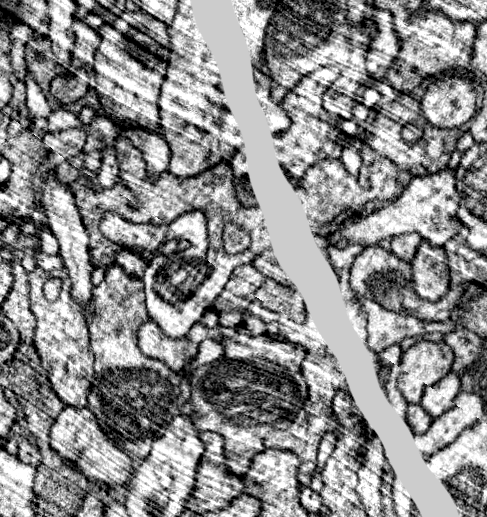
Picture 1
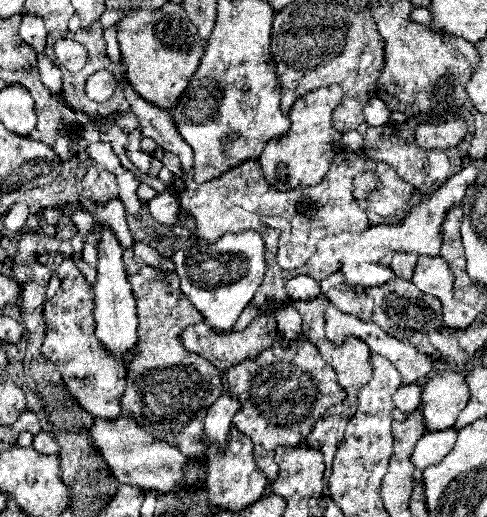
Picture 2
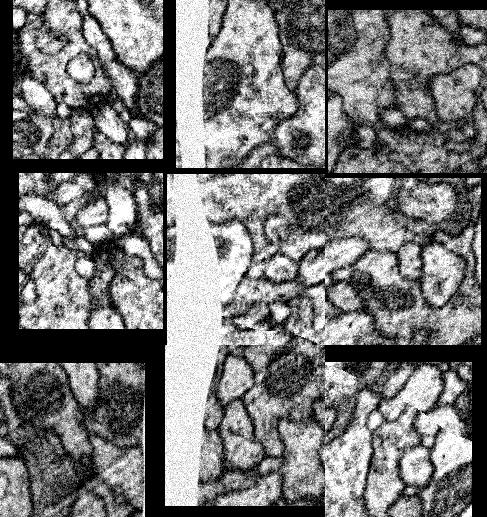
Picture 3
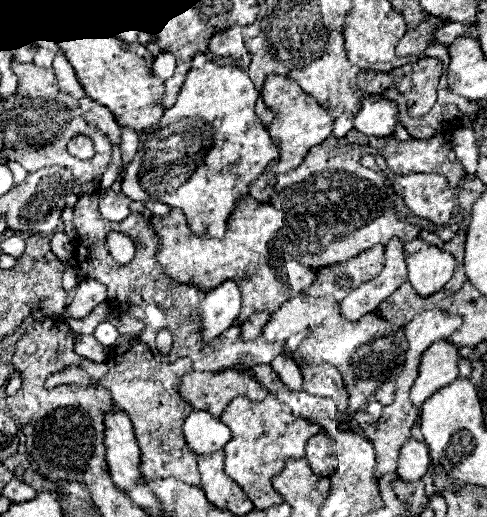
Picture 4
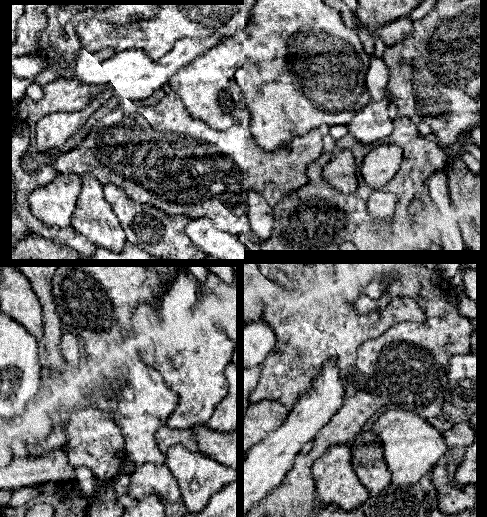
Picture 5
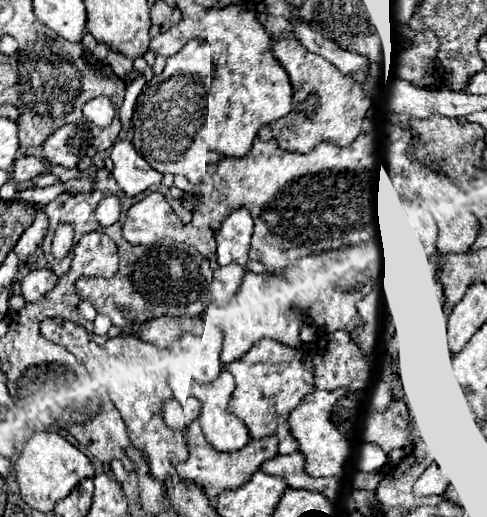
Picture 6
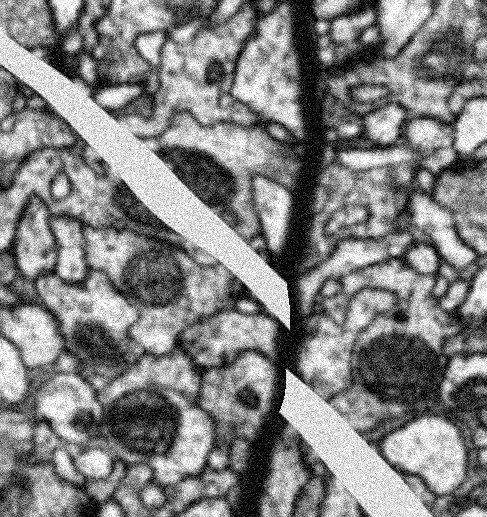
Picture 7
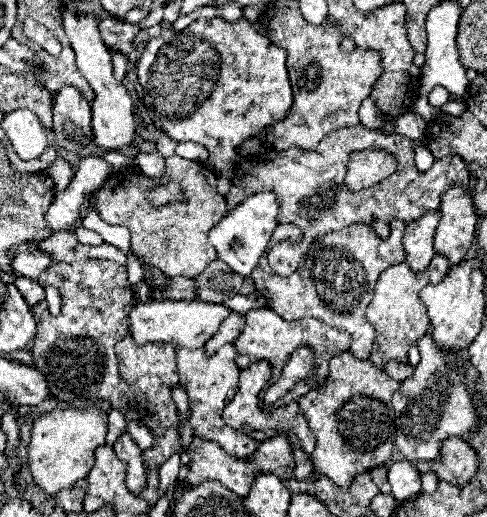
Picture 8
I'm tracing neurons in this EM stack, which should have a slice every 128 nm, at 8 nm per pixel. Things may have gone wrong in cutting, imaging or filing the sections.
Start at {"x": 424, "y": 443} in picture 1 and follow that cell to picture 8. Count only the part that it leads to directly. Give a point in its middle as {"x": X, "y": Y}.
{"x": 405, "y": 481}

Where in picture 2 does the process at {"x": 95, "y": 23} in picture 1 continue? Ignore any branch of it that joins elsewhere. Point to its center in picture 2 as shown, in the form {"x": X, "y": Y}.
{"x": 114, "y": 54}

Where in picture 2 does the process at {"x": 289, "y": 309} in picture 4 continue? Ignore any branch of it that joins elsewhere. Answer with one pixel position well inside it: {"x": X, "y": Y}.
{"x": 421, "y": 232}

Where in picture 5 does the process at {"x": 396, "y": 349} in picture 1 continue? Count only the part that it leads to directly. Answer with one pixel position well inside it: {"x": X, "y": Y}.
{"x": 69, "y": 343}

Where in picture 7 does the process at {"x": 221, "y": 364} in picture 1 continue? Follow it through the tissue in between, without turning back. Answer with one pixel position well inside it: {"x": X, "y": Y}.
{"x": 220, "y": 397}

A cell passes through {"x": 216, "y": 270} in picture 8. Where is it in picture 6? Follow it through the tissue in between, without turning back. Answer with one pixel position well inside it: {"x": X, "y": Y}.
{"x": 227, "y": 281}

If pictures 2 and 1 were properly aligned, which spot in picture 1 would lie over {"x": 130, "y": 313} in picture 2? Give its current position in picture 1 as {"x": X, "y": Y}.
{"x": 102, "y": 315}

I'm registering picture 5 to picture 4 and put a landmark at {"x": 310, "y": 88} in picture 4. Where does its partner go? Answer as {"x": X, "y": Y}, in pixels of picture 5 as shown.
{"x": 198, "y": 52}

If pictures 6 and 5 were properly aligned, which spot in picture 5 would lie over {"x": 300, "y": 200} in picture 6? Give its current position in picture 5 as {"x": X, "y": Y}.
{"x": 210, "y": 172}

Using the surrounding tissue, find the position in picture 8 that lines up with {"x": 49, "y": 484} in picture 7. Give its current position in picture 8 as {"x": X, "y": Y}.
{"x": 444, "y": 493}

